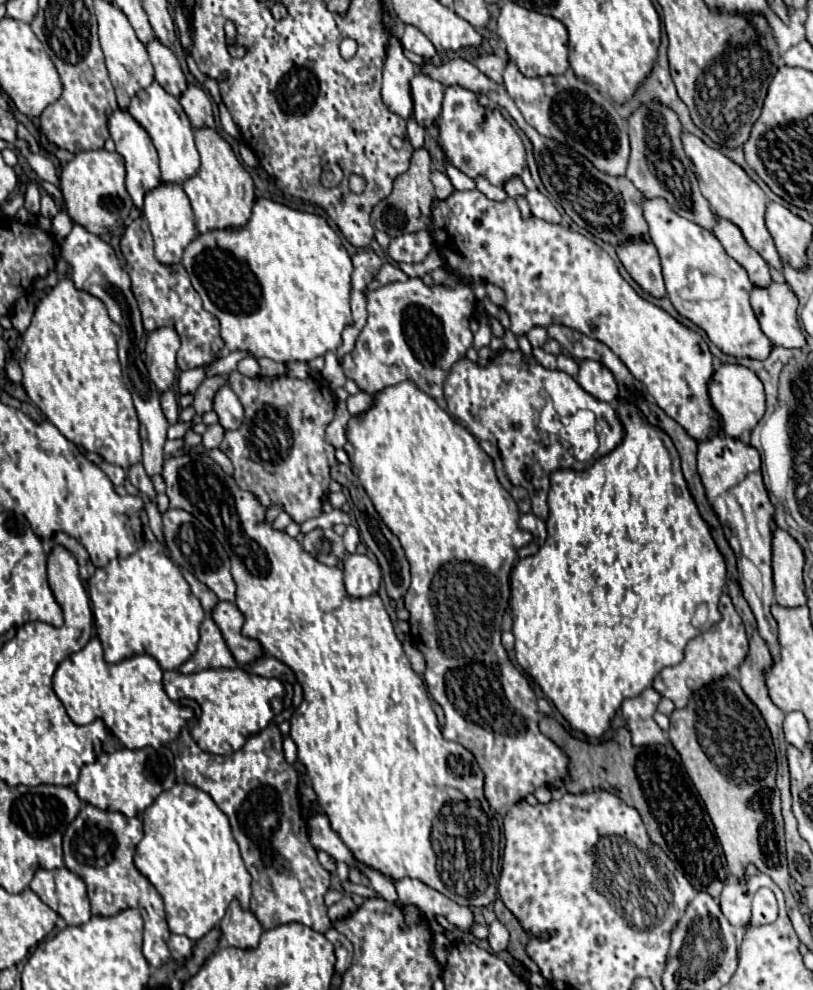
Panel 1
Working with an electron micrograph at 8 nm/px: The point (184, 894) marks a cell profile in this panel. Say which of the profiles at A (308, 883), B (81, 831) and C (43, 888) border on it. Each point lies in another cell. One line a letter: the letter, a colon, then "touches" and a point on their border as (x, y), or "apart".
A: touches (231, 832)
B: touches (148, 879)
C: apart

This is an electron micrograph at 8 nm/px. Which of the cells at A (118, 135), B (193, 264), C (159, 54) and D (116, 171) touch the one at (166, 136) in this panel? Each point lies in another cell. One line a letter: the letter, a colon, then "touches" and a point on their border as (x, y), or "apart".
A: touches (151, 140)
B: apart
C: touches (164, 90)
D: apart

